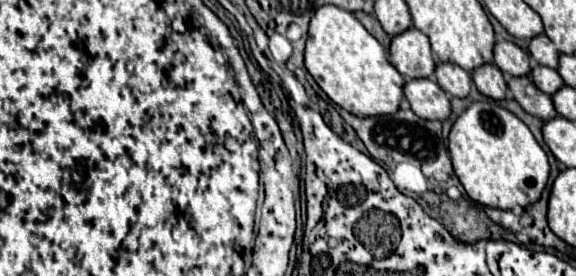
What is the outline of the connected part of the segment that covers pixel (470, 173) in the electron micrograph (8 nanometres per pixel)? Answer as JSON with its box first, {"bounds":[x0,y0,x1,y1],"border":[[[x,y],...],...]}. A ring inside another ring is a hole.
{"bounds":[449,102,549,210],"border":[[[473,102],[453,124],[449,134],[449,152],[457,178],[467,190],[467,196],[483,206],[513,210],[515,206],[529,208],[541,198],[549,180],[549,160],[545,150],[539,146],[531,130],[509,110],[501,108],[497,102]]]}

